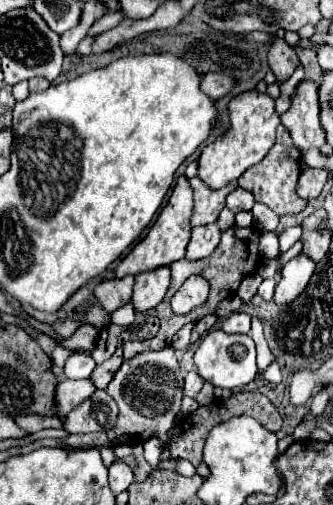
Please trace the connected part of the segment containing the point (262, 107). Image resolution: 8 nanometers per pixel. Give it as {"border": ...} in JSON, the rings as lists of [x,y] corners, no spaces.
{"border":[[[247,91],[231,99],[229,103],[231,127],[225,135],[219,135],[215,141],[205,145],[199,155],[197,177],[211,189],[221,189],[227,183],[239,179],[249,167],[257,165],[275,143],[275,129],[281,123],[275,113],[275,101],[267,93]]]}

